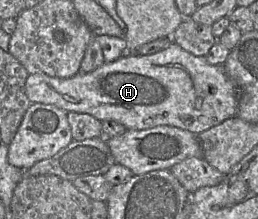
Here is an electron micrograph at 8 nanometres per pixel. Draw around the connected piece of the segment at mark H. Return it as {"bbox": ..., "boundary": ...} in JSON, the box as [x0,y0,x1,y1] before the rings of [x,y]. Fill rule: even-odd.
{"bbox":[25,41,238,134],"boundary":[[[174,41],[166,49],[154,54],[124,55],[92,72],[78,72],[71,78],[51,77],[43,73],[29,74],[25,92],[31,103],[51,104],[66,112],[90,114],[100,121],[116,121],[127,130],[168,125],[199,134],[235,117],[238,106],[236,86],[225,73],[223,65],[211,65],[205,56],[195,56]]]}

